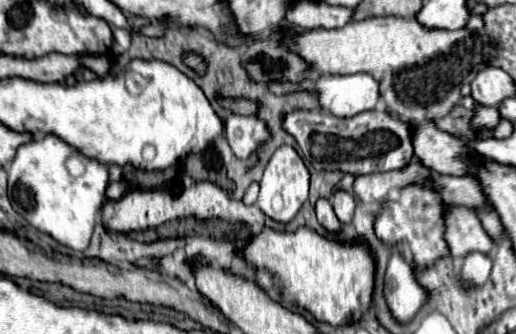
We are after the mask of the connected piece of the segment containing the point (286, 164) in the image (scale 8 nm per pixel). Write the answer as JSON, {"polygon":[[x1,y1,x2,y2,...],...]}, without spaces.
{"polygon":[[282,145,274,153,274,157,270,159,270,163,264,171,264,177,260,181,260,197,258,197,256,205,274,221,288,223,296,217,302,203,308,199,308,189,310,189,310,171,306,169,302,157,296,153,294,147]]}

